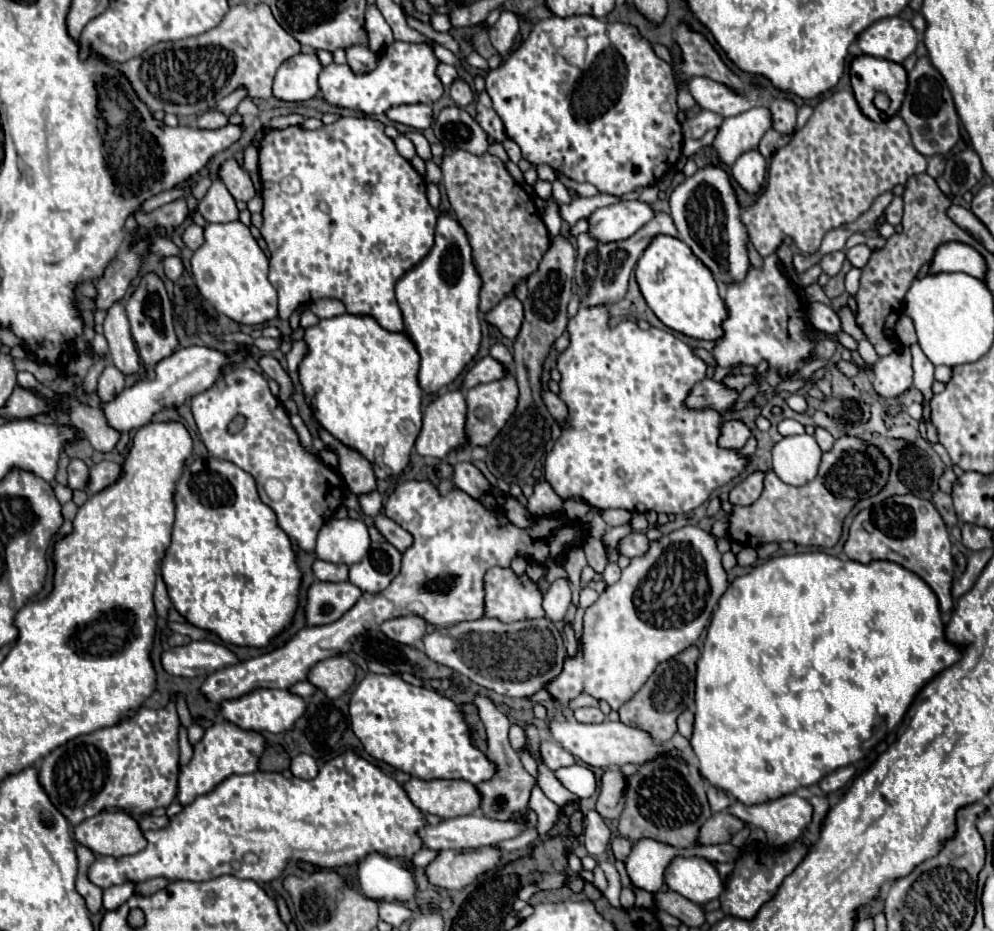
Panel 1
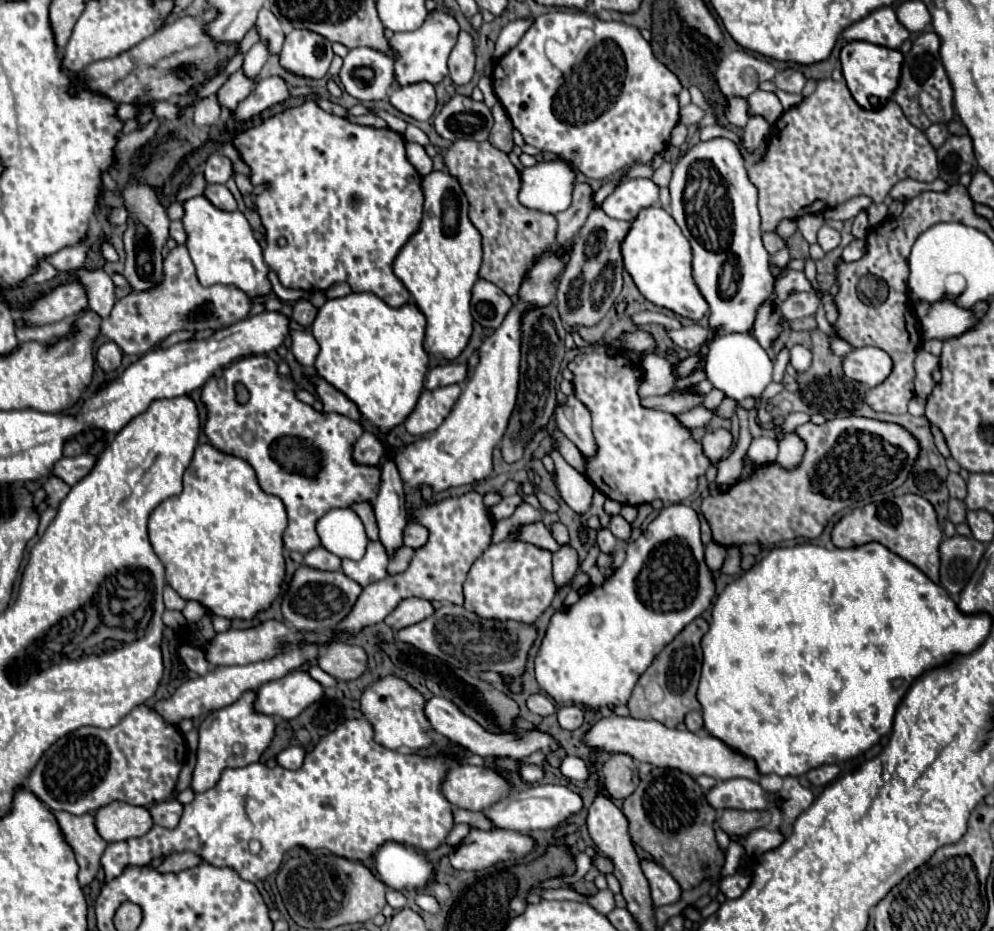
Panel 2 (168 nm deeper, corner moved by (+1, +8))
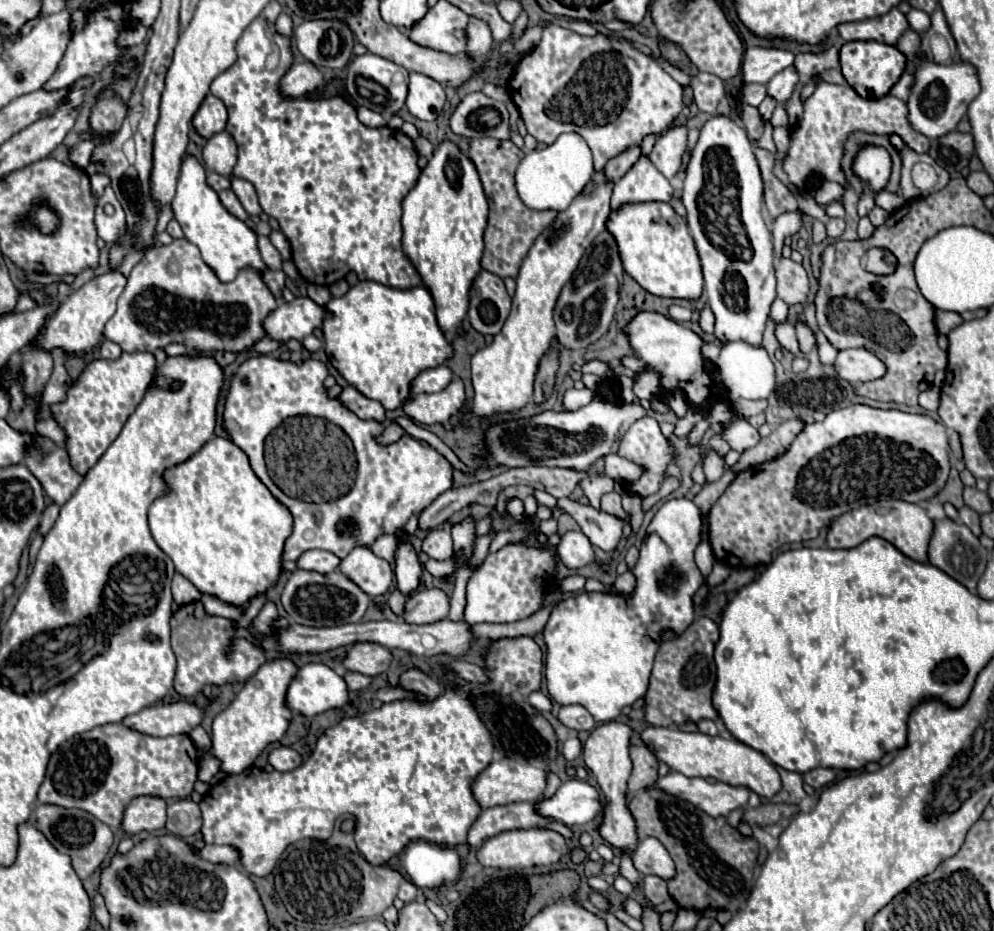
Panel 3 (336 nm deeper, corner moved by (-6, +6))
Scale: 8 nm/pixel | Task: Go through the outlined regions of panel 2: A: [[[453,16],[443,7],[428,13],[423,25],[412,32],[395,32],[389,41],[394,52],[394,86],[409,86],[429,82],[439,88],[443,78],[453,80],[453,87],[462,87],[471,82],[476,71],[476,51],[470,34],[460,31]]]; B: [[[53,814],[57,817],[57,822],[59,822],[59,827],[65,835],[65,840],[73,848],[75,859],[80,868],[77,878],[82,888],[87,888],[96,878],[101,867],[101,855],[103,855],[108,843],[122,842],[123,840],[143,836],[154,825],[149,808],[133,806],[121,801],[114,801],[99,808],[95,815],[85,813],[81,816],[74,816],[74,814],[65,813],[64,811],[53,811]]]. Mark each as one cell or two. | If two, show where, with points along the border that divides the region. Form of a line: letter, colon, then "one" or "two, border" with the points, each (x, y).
A: two, border (460, 31), (447, 58), (448, 77)
B: two, border (94, 815), (94, 828), (107, 843)

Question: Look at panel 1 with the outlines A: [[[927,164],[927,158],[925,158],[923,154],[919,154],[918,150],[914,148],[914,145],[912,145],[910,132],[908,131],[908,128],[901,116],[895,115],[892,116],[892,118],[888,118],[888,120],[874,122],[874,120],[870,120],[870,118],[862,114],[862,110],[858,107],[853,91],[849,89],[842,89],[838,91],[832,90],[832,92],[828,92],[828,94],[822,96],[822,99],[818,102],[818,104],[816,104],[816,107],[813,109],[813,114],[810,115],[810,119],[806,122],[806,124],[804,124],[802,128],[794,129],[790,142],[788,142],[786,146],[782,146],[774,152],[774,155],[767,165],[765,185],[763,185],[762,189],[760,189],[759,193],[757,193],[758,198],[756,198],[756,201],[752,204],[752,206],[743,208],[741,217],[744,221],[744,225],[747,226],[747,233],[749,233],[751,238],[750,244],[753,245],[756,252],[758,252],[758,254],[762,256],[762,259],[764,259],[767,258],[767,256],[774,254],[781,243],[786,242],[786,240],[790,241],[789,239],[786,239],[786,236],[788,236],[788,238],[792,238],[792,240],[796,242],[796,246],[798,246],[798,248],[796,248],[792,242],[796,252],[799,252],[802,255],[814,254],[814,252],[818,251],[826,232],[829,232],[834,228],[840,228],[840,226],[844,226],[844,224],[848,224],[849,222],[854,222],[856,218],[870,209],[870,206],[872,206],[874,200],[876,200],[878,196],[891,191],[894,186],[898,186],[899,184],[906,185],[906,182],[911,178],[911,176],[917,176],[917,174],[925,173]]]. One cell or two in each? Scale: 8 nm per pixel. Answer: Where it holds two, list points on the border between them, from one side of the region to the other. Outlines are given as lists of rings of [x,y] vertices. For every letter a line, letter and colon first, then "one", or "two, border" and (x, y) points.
A: one

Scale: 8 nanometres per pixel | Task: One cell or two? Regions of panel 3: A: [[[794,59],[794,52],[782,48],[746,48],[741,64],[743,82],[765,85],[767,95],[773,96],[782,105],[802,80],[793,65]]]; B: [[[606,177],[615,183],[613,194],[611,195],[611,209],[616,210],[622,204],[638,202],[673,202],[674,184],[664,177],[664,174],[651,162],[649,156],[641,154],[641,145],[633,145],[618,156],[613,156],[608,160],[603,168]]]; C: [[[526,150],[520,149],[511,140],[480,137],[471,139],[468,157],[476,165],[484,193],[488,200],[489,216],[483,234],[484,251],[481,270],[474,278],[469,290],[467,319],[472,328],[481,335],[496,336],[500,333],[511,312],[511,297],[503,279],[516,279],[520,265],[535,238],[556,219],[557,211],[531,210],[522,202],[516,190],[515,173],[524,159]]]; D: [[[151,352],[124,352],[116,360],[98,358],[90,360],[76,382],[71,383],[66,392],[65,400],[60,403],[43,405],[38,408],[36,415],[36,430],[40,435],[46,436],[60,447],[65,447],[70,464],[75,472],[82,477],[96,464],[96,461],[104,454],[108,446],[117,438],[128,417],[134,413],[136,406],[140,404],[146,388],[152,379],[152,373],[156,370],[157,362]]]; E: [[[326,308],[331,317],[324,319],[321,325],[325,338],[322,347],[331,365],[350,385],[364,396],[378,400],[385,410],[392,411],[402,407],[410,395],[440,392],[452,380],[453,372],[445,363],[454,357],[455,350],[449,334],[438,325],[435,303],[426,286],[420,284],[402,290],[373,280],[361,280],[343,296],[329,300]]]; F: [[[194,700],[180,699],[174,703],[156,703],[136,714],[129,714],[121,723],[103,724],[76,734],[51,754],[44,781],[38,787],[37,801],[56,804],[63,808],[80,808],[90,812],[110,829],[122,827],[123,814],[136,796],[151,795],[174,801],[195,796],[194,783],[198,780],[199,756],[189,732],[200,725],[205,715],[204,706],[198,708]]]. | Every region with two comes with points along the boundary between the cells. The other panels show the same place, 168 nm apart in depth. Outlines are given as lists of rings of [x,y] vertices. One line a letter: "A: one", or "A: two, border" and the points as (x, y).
A: two, border (792, 65), (790, 64), (778, 71), (766, 85)
B: two, border (641, 154), (628, 169), (614, 182)
C: two, border (481, 269), (487, 269), (503, 278)
D: two, border (49, 406), (49, 414), (64, 432), (65, 446)
E: two, border (444, 365), (438, 365), (422, 371), (409, 384), (408, 391), (411, 394)
F: two, border (120, 723), (125, 727), (148, 735), (187, 735)

